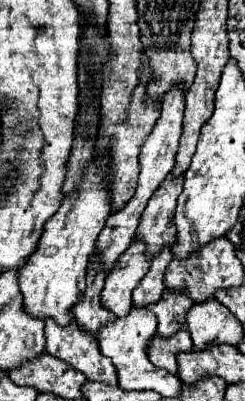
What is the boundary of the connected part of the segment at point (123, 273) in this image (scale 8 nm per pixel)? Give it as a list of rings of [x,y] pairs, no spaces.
[[[133,240],[105,278],[101,302],[107,310],[111,310],[119,318],[129,314],[133,306],[131,290],[149,270],[149,260],[145,256],[145,250],[147,244],[143,244],[143,240]]]

